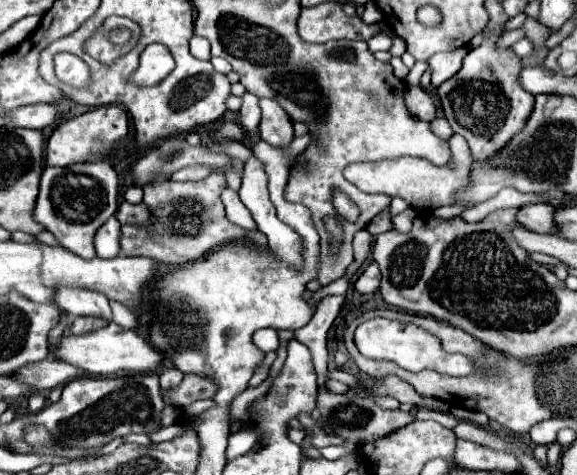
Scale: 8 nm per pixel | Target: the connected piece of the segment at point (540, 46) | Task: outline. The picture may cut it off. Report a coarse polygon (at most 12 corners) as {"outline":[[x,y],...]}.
{"outline":[[526,18],[522,30],[534,44],[532,66],[544,64],[550,48],[550,30],[534,18]]}

